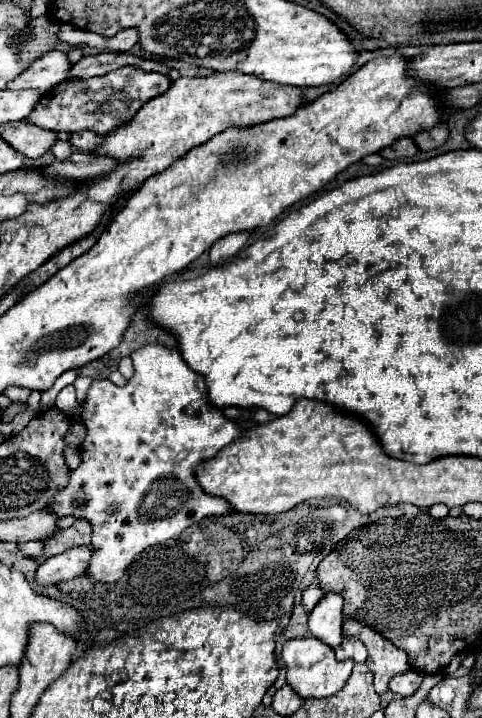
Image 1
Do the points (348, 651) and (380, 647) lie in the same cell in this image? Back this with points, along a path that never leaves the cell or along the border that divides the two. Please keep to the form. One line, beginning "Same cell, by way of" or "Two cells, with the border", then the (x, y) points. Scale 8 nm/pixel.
Two cells, with the border (343, 637), (358, 639), (364, 643), (364, 646), (366, 646), (366, 648), (368, 649), (368, 659), (366, 660), (366, 663)

